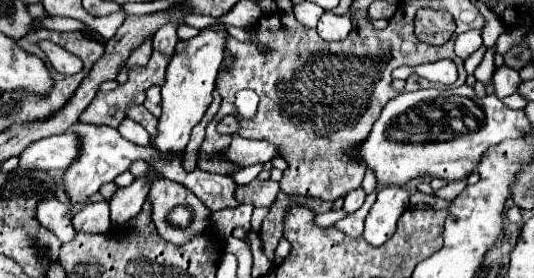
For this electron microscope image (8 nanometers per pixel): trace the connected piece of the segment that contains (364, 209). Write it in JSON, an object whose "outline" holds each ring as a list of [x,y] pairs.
{"outline":[[[374,190],[371,194],[367,195],[364,204],[355,213],[339,220],[334,226],[347,235],[353,237],[360,236],[364,229],[366,216],[368,215],[373,203],[375,203],[376,198],[377,191]]]}

